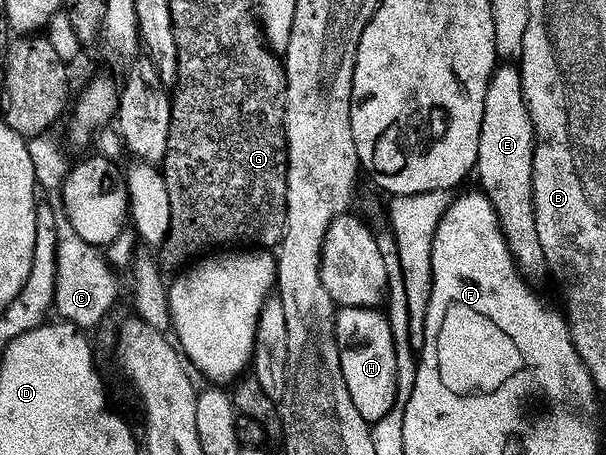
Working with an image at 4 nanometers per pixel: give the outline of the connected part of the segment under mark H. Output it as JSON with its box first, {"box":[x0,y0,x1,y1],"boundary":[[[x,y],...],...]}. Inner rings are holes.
{"box":[335,307,398,423],"boundary":[[[341,307],[335,313],[335,335],[339,347],[339,363],[343,367],[343,379],[347,383],[347,391],[351,391],[351,403],[355,403],[355,411],[363,415],[363,419],[370,423],[382,421],[398,404],[396,399],[396,348],[389,320],[376,308],[351,309]]]}

